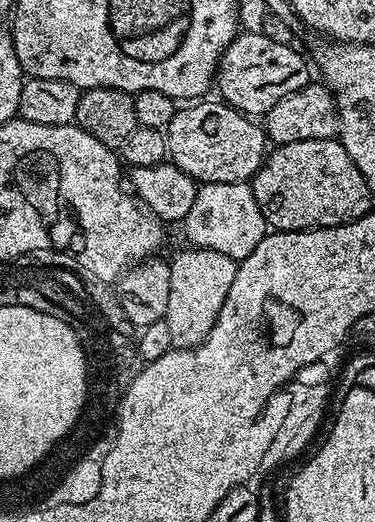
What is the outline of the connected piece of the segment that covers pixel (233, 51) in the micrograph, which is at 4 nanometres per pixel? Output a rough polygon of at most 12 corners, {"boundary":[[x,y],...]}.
{"boundary":[[264,31],[238,32],[220,100],[264,115],[310,84],[310,62]]}

